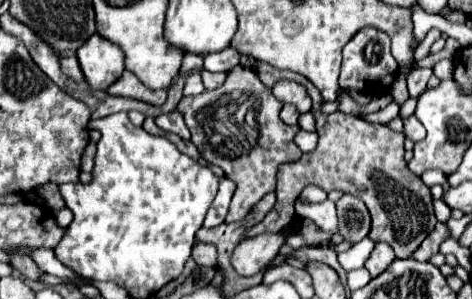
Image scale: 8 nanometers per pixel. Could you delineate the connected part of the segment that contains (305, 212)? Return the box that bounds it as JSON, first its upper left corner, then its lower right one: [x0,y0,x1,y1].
[296,201,338,235]

